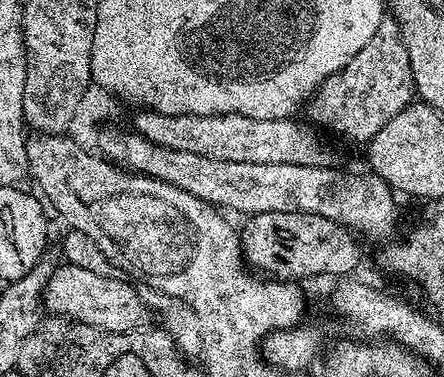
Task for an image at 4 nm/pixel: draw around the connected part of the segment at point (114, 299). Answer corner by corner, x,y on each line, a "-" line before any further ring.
60,264
53,271
49,283
43,292
43,307
48,314
57,317
68,317
71,321
80,321
89,327
97,327
101,331
110,333
133,333
144,328
143,320
149,317
147,305
139,298
139,289
131,286
130,280
119,281
118,276
106,277
96,275
93,271
85,271
85,267
76,265

